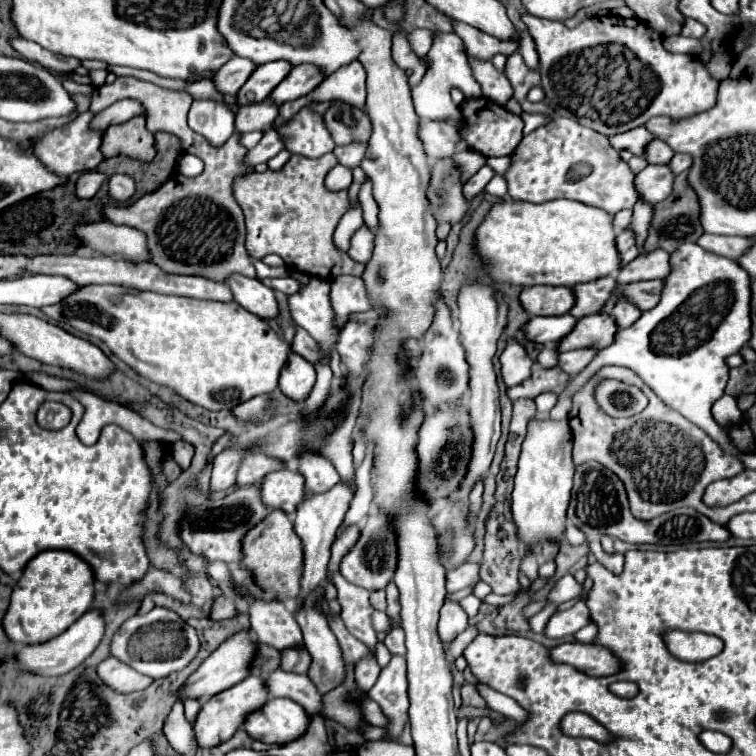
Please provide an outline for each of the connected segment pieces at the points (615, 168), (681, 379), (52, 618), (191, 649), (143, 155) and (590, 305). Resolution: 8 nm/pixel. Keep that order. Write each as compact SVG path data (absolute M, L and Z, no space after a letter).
M556 117L552 125L524 135L510 155L510 167L502 177L508 183L508 197L514 201L544 203L562 197L600 207L614 215L620 209L632 209L638 199L634 173L608 143L608 137L566 117Z
M684 243L680 245L680 249L676 249L676 253L672 253L672 273L668 275L668 279L664 279L664 283L666 287L660 303L654 309L644 311L636 323L616 333L616 341L608 349L598 351L584 373L594 375L606 365L630 367L668 407L676 409L688 421L704 429L728 453L736 453L726 433L714 421L710 409L718 401L718 397L724 395L724 387L728 383L726 357L738 353L750 341L750 277L736 261L706 251L698 243Z
M42 551L24 569L13 588L10 607L2 619L4 633L14 643L44 643L64 633L78 617L82 617L94 597L92 569L74 553Z
M154 607L150 613L134 615L120 625L120 629L112 637L110 655L130 665L142 675L160 679L160 677L166 677L168 673L184 669L196 655L198 645L200 643L198 643L194 627L182 621L174 611L164 607Z
M134 117L126 123L110 125L104 131L102 153L104 157L126 155L126 157L150 163L156 155L152 141L154 141L154 135L146 129L144 117Z
M602 277L592 283L580 283L574 287L576 305L572 307L570 315L574 317L586 317L592 313L598 313L610 299L612 291L616 289L616 281L612 277Z

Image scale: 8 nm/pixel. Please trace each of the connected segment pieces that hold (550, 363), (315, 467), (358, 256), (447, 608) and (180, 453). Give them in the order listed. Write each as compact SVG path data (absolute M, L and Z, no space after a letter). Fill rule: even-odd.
M546 345L542 351L540 351L540 355L538 355L538 363L542 365L542 367L556 367L558 365L558 349L556 349L556 345Z
M302 453L298 457L298 471L306 479L310 493L326 493L340 481L340 476L330 461L320 459L316 453Z
M362 225L350 239L350 249L348 249L348 255L354 259L354 261L360 261L360 263L368 263L368 259L372 257L372 251L374 251L374 231L366 225Z
M446 601L444 607L440 609L440 621L438 621L438 637L448 653L448 647L452 639L456 639L458 633L462 633L468 625L468 615L462 611L458 603Z
M176 441L170 447L170 455L174 457L174 461L180 465L182 471L186 471L190 467L190 461L194 457L194 447L188 441Z

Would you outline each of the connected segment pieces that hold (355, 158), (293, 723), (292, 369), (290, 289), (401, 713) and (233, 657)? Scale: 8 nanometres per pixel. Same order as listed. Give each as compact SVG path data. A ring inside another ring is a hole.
M354 141L350 145L340 145L334 149L334 155L338 157L338 163L348 167L348 169L354 169L358 167L358 163L362 161L364 157L364 151L366 151L366 143L362 141Z
M272 699L260 713L252 713L244 721L244 729L252 739L268 745L286 745L300 739L310 727L310 715L296 703L288 699Z
M292 353L280 373L280 391L288 399L302 403L308 399L310 391L314 389L314 383L316 383L316 369L312 369L312 365L304 361L304 357Z
M282 277L282 279L264 279L264 285L268 285L270 289L282 291L286 295L294 295L298 291L298 281L292 277Z
M394 655L388 667L382 669L376 685L372 691L368 691L370 699L374 699L382 713L388 717L386 725L386 739L396 741L406 723L408 723L408 681L405 656Z
M240 631L232 635L228 641L224 641L216 651L212 651L202 665L186 679L186 683L178 689L178 699L198 699L206 701L214 697L216 693L222 693L224 689L230 689L240 679L248 677L248 661L252 661L252 653L256 653L256 643L250 639L248 631Z

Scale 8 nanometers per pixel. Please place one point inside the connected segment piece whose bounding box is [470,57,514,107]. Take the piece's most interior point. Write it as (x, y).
(497, 88)

